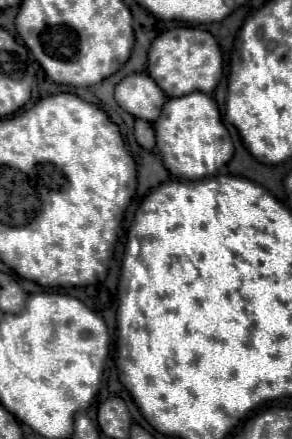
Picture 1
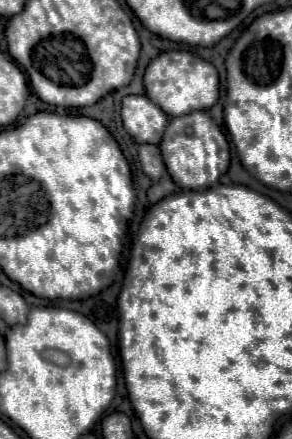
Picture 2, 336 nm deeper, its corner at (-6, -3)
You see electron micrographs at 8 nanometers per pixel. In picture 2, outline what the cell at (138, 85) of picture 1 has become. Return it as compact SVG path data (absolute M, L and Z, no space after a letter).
M129 95L121 105L121 119L125 131L135 143L159 143L169 117L147 95Z

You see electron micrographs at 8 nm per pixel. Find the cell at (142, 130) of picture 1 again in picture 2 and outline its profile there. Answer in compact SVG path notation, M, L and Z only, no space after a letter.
M139 145L139 161L141 161L143 173L151 181L157 183L165 171L165 165L163 165L161 155L159 155L159 147L157 145Z

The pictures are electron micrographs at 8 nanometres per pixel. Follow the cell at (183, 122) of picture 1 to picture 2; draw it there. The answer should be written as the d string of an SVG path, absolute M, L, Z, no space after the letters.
M193 111L179 119L171 119L159 143L159 149L169 175L183 189L207 189L209 185L217 182L229 167L227 139L205 111Z

